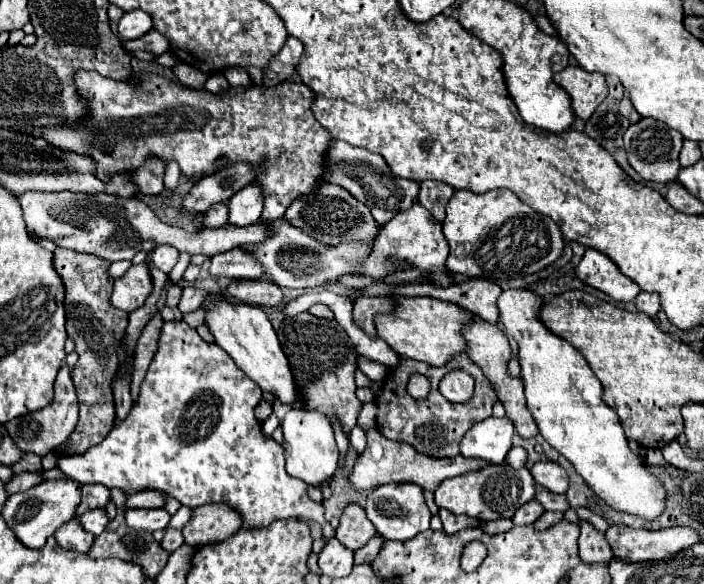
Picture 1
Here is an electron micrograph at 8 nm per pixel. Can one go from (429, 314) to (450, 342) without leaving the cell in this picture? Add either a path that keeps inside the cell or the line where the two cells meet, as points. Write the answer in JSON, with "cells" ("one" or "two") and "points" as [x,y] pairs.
{"cells":"one","points":[[441,327]]}

